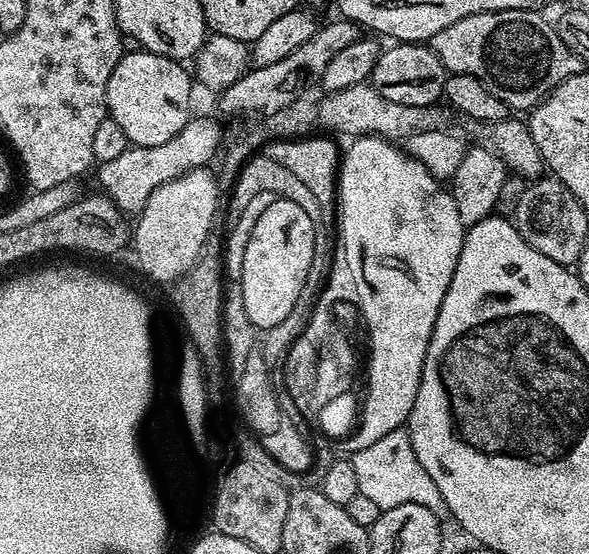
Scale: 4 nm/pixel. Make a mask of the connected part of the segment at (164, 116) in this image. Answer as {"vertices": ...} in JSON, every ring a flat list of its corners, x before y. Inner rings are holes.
{"vertices":[[149,52,123,53,106,89,109,117,124,128,127,143,135,146,164,144,175,138,192,117,190,82,192,86,191,75,181,62]]}

